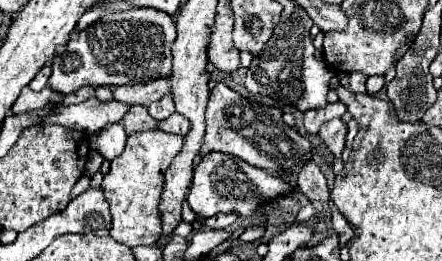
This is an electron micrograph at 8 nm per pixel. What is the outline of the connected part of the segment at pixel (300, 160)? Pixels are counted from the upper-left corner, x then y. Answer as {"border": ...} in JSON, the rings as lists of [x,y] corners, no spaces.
{"border":[[[217,83],[211,91],[211,99],[207,105],[207,129],[201,151],[193,161],[195,169],[203,155],[211,151],[231,153],[257,169],[265,169],[273,175],[291,175],[295,177],[305,163],[311,161],[311,141],[309,137],[299,135],[295,127],[289,127],[281,121],[281,109],[261,105],[257,101],[249,101],[229,89],[225,83]]]}

